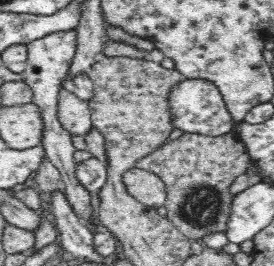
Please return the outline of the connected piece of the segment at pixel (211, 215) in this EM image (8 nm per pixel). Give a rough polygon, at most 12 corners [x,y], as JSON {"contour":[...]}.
{"contour":[[184,133],[136,166],[191,241],[224,232],[249,167],[237,133]]}

